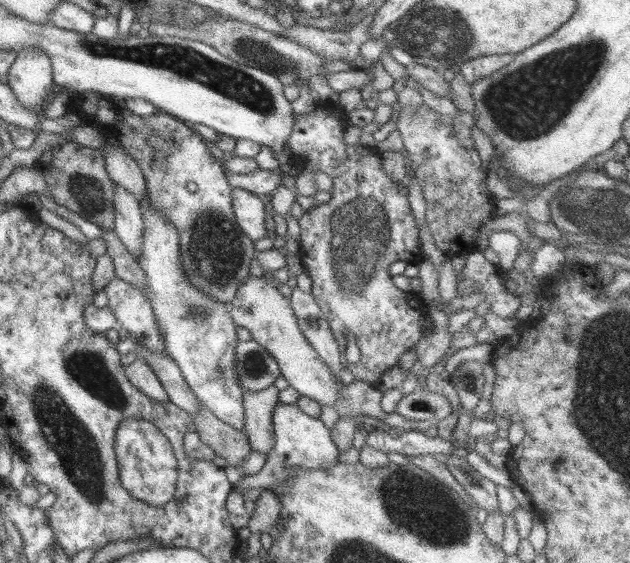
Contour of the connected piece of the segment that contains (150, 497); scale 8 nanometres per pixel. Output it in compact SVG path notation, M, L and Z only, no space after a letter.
M125 418L115 430L113 443L121 487L139 502L154 508L164 506L175 493L177 466L163 434L145 420Z

